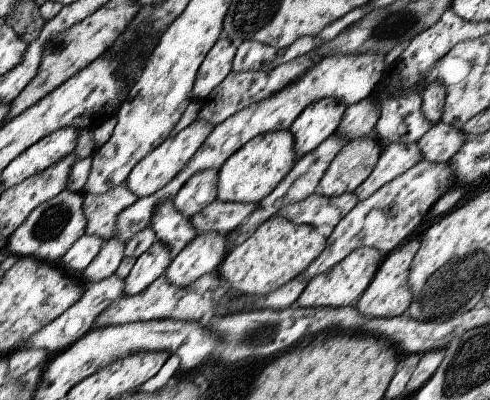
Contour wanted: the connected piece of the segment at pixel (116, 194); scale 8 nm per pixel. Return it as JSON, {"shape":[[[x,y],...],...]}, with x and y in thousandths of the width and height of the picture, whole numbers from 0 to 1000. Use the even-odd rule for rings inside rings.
{"shape":[[[257,453],[212,485],[176,485],[171,493],[173,583],[200,588],[212,605],[235,590],[243,535],[284,498],[261,470]]]}

